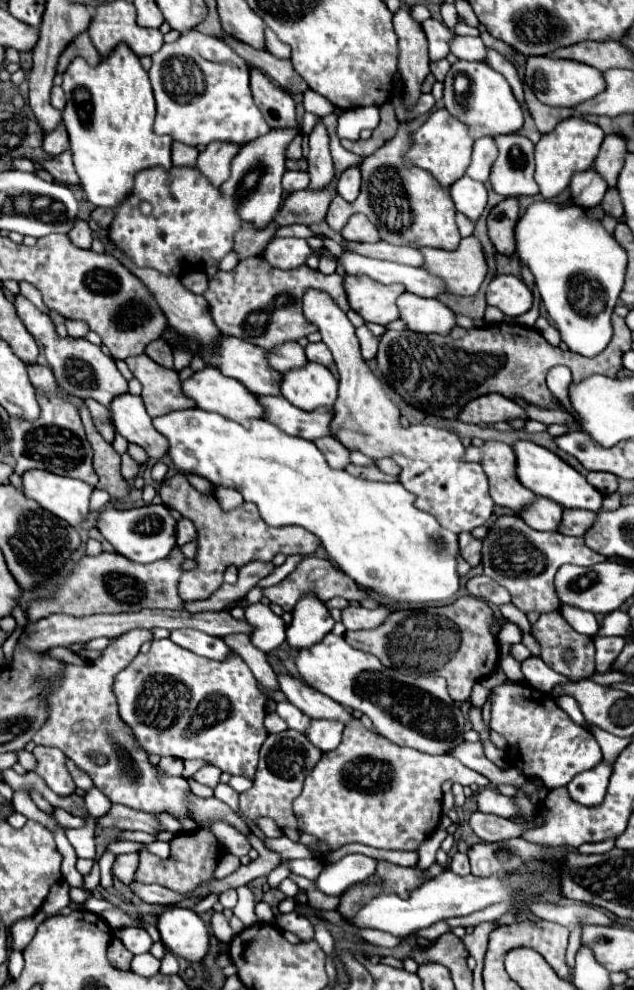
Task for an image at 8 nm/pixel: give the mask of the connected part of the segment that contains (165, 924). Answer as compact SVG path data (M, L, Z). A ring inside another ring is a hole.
M168 906L156 918L164 946L188 962L202 960L208 950L208 928L200 916L188 908Z

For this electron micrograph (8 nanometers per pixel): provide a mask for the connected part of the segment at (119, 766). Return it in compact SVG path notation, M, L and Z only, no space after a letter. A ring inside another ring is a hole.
M132 630L112 638L102 654L90 664L66 664L60 676L48 680L48 686L42 686L44 704L48 706L50 716L32 740L42 746L60 748L94 780L94 786L102 790L114 804L124 804L142 812L170 812L174 816L188 818L184 802L184 792L188 790L186 780L166 776L156 764L148 760L148 754L140 748L140 744L136 744L132 730L120 718L116 696L112 692L116 674L124 670L128 662L132 662L146 640L152 640L148 630ZM96 752L108 758L106 764L94 762L92 754Z

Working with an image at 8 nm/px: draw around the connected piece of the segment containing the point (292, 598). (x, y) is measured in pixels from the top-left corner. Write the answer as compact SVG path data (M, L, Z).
M306 556L306 558L298 564L298 568L296 568L292 574L288 574L280 584L270 586L270 588L264 588L264 596L266 596L272 604L282 606L284 612L292 612L294 606L296 606L296 602L298 602L300 598L308 596L308 594L316 596L320 602L328 602L328 600L334 598L334 596L342 596L342 598L346 598L346 600L350 600L350 602L354 602L354 600L360 602L360 600L364 600L364 598L370 596L368 590L356 586L356 582L352 582L352 578L348 578L348 576L346 576L340 568L336 568L330 560L322 560L322 558L316 558L316 556Z

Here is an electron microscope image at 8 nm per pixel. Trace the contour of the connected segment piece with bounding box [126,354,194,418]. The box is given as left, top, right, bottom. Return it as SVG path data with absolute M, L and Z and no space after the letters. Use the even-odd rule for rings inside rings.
M146 354L130 356L126 364L132 370L134 378L138 378L142 384L142 400L152 418L194 406L190 398L184 398L180 394L180 378L176 370L162 368Z

